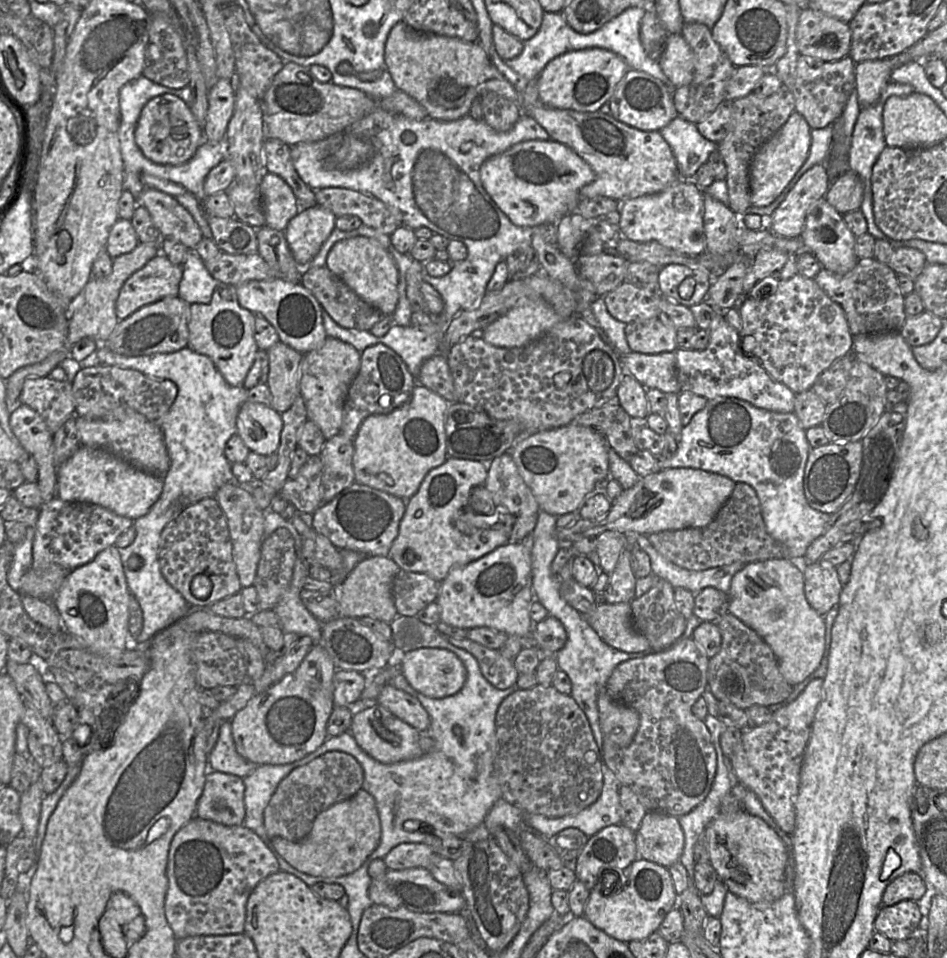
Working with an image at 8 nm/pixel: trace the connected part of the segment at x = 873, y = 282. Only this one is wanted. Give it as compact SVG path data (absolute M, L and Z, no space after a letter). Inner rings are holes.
M875 258L859 260L856 266L844 275L837 275L822 268L813 279L832 300L842 306L853 336L900 332L908 317L904 308L905 296L900 290L897 274L889 265Z

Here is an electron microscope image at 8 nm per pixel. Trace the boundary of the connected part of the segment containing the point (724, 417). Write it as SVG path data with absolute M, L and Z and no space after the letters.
M717 396L694 414L680 433L676 453L669 459L659 458L660 469L696 468L726 476L734 482L751 485L759 498L763 520L770 536L786 548L786 559L802 565L810 544L827 529L831 515L810 507L804 494L804 473L811 446L806 431L794 412L766 410L736 397Z

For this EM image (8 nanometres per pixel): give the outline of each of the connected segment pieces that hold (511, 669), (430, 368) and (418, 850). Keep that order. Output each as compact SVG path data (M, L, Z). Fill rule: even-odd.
M442 635L449 643L461 648L477 660L482 676L498 690L508 689L519 678L514 661L505 658L499 650L486 648L469 639L456 639Z
M435 354L421 366L417 383L443 397L447 402L457 402L453 376L447 363L447 356Z
M402 843L392 848L383 858L389 870L400 871L410 868L427 868L432 849L423 843Z

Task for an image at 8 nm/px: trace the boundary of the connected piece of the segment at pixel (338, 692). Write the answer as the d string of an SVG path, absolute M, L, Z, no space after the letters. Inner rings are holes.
M336 670L333 676L335 707L353 707L365 689L365 678L355 671Z

